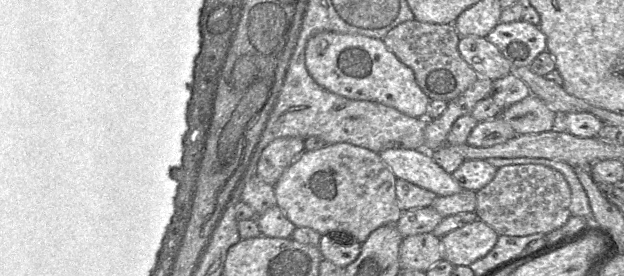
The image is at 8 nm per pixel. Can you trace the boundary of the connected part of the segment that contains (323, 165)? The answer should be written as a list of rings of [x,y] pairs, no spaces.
[[[349,143],[326,144],[314,151],[304,151],[282,173],[275,184],[276,205],[297,227],[307,227],[321,235],[338,234],[342,244],[363,243],[382,225],[395,224],[403,210],[396,196],[397,177],[379,153]]]

